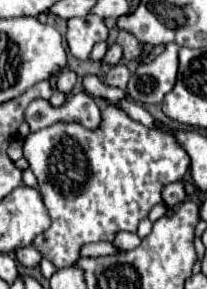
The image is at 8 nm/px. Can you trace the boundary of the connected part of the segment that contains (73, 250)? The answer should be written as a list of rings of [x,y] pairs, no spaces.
[[[106,107],[98,129],[84,129],[82,125],[52,125],[30,133],[24,139],[24,159],[30,163],[32,173],[38,179],[38,191],[44,197],[44,205],[52,217],[48,231],[34,239],[34,247],[44,259],[52,261],[56,269],[74,265],[80,259],[80,249],[94,241],[114,241],[116,233],[136,233],[138,223],[148,217],[154,205],[164,205],[166,215],[172,217],[174,209],[162,199],[162,189],[184,177],[190,167],[188,153],[176,143],[176,139],[160,129],[148,129],[142,123],[130,119],[118,107]]]

